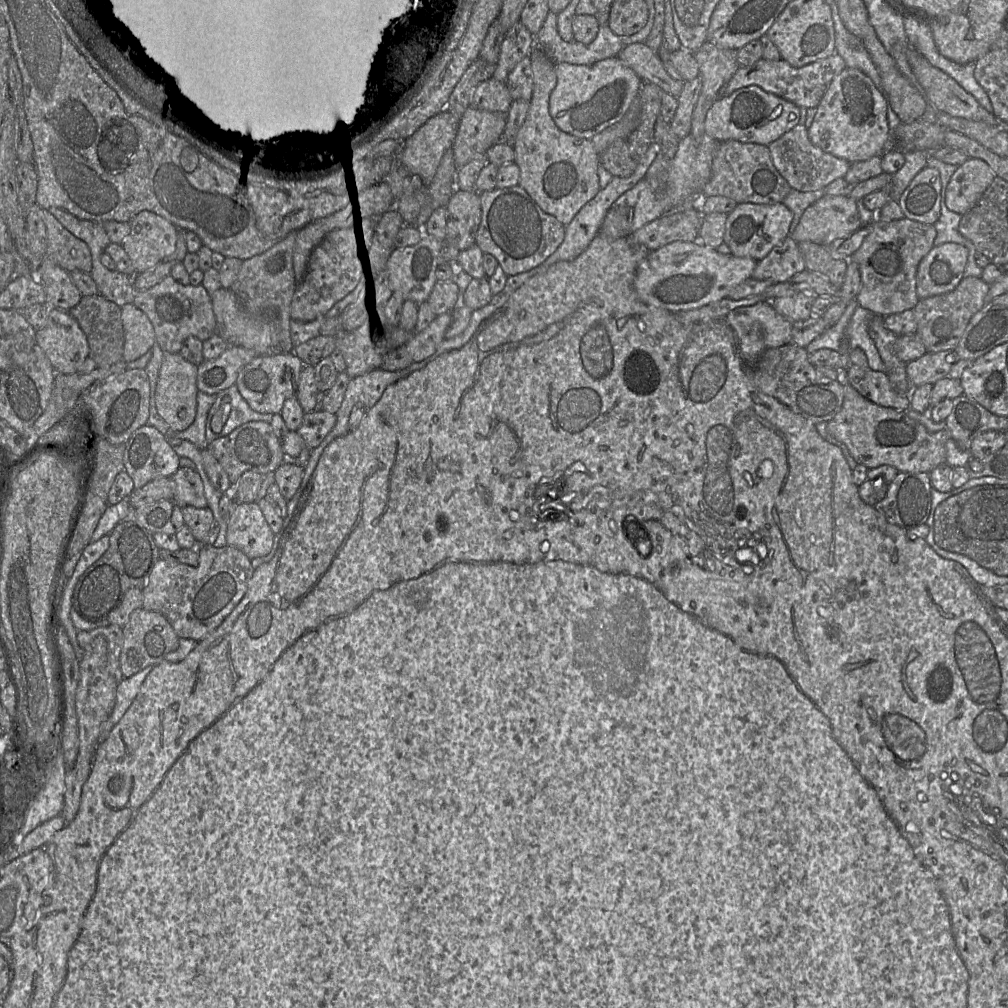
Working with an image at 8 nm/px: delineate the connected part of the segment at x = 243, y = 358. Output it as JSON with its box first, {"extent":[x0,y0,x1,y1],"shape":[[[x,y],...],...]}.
{"extent":[197,346,257,395],"shape":[[[230,346],[219,358],[205,360],[197,366],[197,389],[200,392],[217,395],[236,384],[240,371],[257,356],[255,351]]]}

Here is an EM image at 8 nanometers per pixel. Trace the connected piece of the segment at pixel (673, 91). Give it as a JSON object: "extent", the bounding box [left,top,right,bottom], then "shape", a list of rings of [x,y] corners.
{"extent":[617,42,685,97],"shape":[[[645,42],[626,45],[622,48],[617,56],[630,68],[632,68],[643,82],[655,84],[660,87],[665,93],[674,97],[678,97],[680,95],[685,81],[674,80],[666,72],[664,62],[662,61],[658,53],[647,46]]]}

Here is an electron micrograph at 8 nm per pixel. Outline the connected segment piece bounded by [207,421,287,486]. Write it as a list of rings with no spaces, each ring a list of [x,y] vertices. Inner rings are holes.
[[[251,421],[237,427],[228,436],[208,443],[207,450],[219,461],[234,486],[247,471],[271,474],[287,461],[281,438],[275,433],[272,425],[264,421]]]

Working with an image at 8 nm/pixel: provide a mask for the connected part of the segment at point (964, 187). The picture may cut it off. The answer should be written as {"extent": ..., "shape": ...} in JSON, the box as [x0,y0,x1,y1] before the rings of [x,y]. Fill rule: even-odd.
{"extent":[946,158,996,215],"shape":[[[968,158],[955,170],[946,188],[948,209],[960,215],[968,213],[996,177],[982,159]]]}

